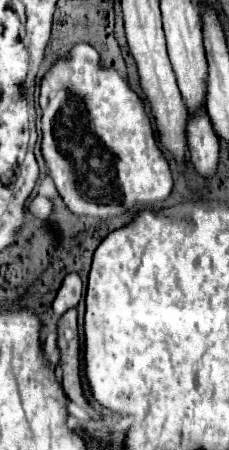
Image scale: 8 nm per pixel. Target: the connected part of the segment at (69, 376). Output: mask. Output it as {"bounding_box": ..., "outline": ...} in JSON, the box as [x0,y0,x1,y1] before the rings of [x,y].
{"bounding_box":[58,310,90,410],"outline":[[[68,310],[58,322],[58,350],[60,350],[60,372],[62,388],[70,402],[90,410],[82,396],[80,384],[80,344],[76,334],[76,310]]]}

